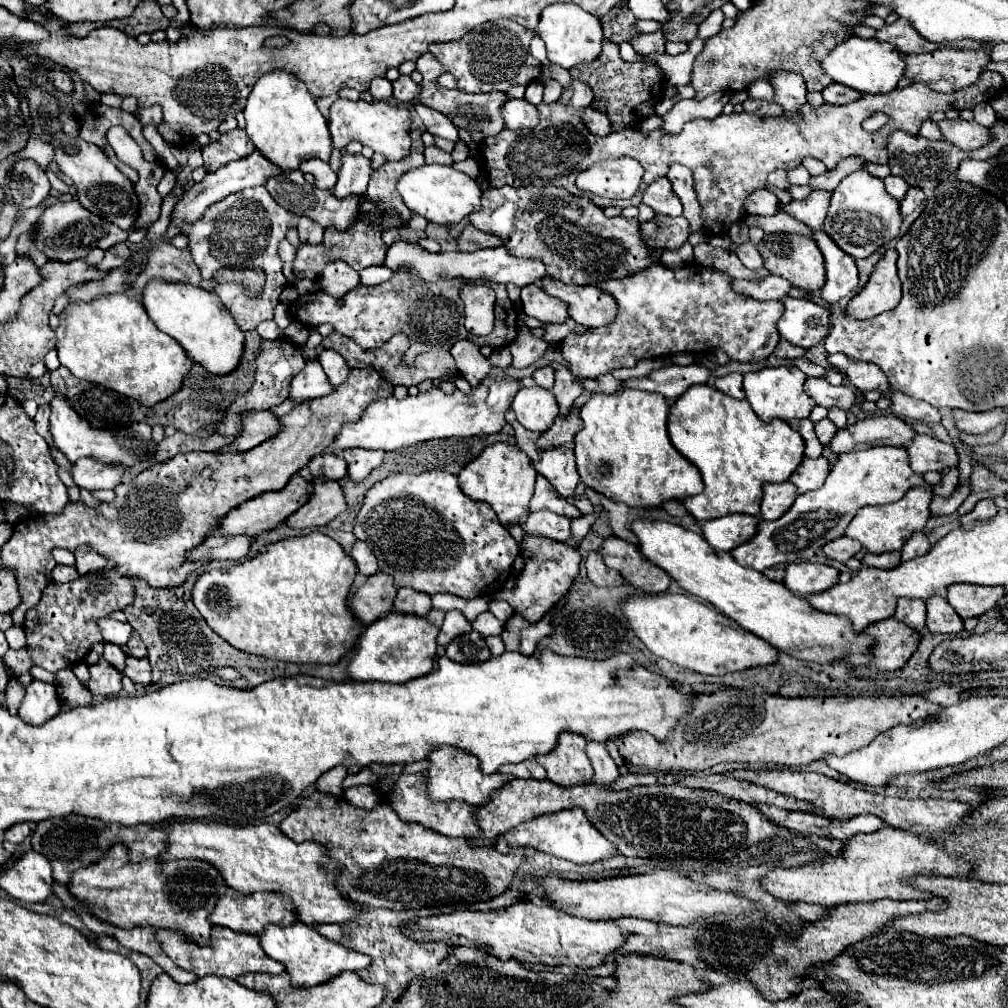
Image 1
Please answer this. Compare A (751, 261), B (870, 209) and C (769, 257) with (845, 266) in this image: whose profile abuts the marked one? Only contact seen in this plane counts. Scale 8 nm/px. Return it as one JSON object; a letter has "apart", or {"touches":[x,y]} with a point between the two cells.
{"A":"apart","B":{"touches":[837,244]},"C":{"touches":[823,263]}}

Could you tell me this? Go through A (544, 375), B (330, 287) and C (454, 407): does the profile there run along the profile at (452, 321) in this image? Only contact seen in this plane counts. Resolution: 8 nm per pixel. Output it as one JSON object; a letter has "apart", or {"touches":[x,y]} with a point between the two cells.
{"A":"apart","B":{"touches":[330,294]},"C":"apart"}

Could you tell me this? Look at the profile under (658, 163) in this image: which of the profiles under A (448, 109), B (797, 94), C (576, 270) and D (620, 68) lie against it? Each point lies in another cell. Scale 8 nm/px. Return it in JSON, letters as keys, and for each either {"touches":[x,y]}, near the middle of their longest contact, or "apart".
{"A":{"touches":[495,135]},"B":{"touches":[796,113]},"C":{"touches":[538,186]},"D":{"touches":[587,85]}}

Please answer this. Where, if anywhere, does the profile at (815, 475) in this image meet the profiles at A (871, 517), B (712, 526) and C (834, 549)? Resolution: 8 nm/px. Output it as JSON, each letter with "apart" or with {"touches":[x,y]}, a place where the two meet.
{"A":"apart","B":"apart","C":"apart"}

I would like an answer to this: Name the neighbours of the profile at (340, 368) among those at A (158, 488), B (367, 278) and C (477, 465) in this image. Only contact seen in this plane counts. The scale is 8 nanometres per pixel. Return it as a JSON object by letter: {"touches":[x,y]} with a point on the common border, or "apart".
{"A":{"touches":[345,380]},"B":"apart","C":"apart"}

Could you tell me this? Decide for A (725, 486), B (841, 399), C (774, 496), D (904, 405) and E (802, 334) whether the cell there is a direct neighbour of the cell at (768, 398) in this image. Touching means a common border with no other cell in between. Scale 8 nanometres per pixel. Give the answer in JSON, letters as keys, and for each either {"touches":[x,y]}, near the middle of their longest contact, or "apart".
{"A":{"touches":[760,417]},"B":{"touches":[807,393]},"C":"apart","D":"apart","E":"apart"}

